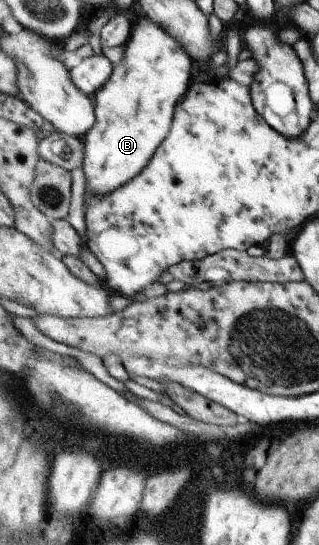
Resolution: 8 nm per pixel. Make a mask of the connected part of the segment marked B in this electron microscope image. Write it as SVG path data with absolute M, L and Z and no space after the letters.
M152 18L137 20L123 50L124 57L114 67L110 80L93 97L96 124L84 137L85 196L106 196L147 168L170 134L176 106L187 96L192 82L192 56Z

